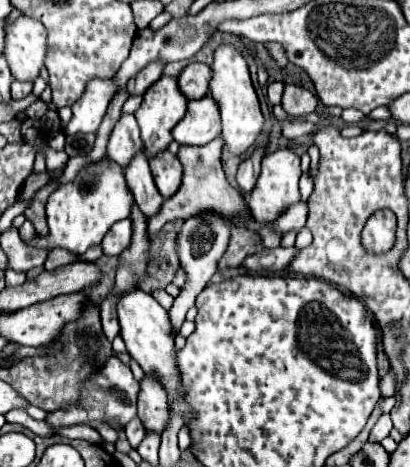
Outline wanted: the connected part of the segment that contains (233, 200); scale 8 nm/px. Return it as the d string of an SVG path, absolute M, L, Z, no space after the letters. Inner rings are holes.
M218 137L218 139L214 139L214 141L210 141L208 145L202 145L202 147L180 147L178 159L184 165L182 185L176 191L176 195L172 195L168 201L162 203L162 207L158 209L158 215L152 215L148 219L148 235L160 231L166 221L188 219L188 217L194 217L194 215L198 215L200 211L206 211L206 209L218 211L230 221L234 217L246 217L248 215L248 207L242 201L240 193L234 187L230 187L226 177L224 177L224 169L222 169L222 163L220 163L222 145L224 145L224 141Z

